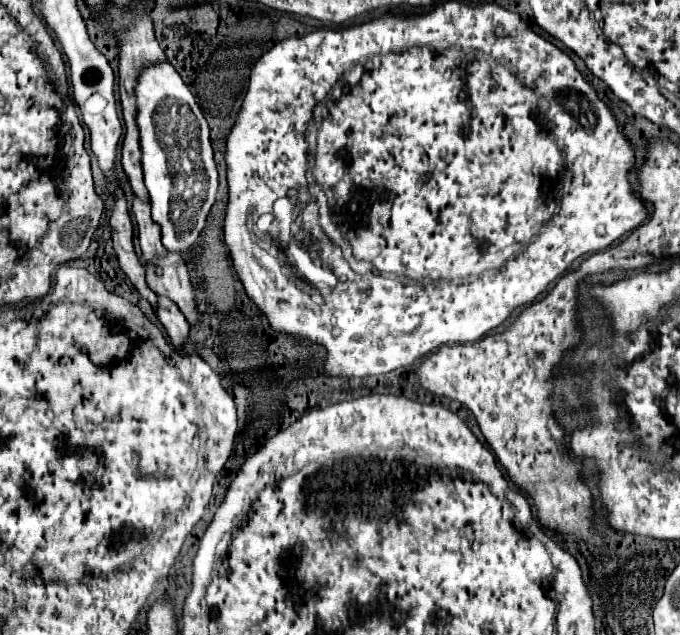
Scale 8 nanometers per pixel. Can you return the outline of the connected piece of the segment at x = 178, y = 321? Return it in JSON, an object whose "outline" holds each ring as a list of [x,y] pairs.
{"outline":[[[166,296],[158,298],[158,310],[156,310],[158,320],[162,322],[162,326],[166,328],[172,344],[176,348],[182,348],[184,342],[188,340],[190,334],[190,324],[184,318],[184,314],[180,312],[180,308],[176,308],[176,304],[172,304],[172,300],[168,300]]]}

